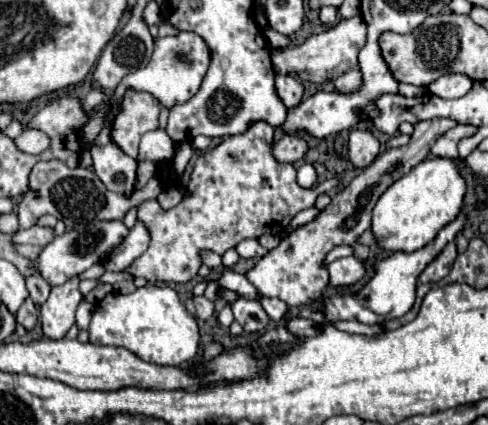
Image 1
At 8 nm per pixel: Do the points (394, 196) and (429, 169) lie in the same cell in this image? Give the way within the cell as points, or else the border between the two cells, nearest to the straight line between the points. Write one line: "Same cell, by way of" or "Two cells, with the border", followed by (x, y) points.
Same cell, by way of (392, 193), (415, 187), (421, 176)

